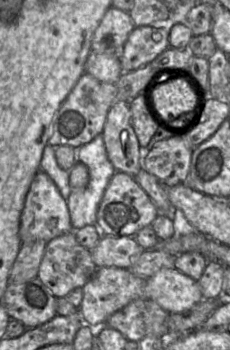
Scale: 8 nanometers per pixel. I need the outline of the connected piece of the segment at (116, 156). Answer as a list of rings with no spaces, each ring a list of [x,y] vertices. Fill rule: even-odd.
[[[120,99],[114,102],[107,114],[102,137],[115,170],[135,177],[142,166],[140,144],[132,127],[129,102]]]

